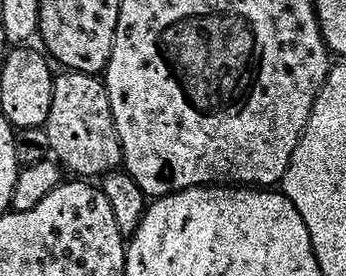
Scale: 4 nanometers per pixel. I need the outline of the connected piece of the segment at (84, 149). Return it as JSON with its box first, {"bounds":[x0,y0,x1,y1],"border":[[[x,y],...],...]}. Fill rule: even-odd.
{"bounds":[44,96,123,178],"border":[[[58,96],[44,125],[46,140],[58,155],[63,169],[75,172],[78,178],[106,176],[123,167],[122,143],[114,125],[109,99],[98,96]],[[102,99],[102,100],[101,100]],[[62,164],[63,165],[62,165]]]}

